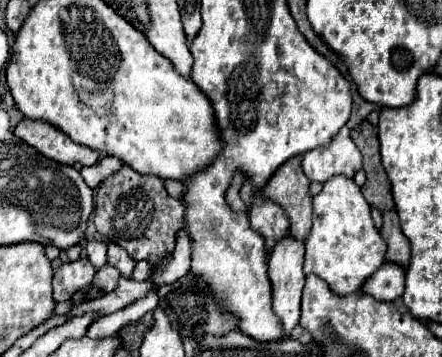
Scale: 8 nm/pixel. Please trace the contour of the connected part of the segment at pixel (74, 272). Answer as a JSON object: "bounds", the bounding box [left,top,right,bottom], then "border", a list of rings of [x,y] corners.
{"bounds":[53,257,97,303],"border":[[[81,257],[73,263],[65,263],[53,277],[53,299],[57,303],[71,299],[77,291],[89,289],[97,269],[87,257]]]}

